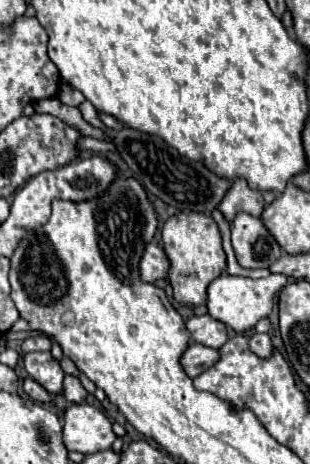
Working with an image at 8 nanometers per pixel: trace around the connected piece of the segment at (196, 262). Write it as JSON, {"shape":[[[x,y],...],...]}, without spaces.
{"shape":[[[177,213],[163,225],[163,249],[169,259],[169,283],[173,297],[183,305],[201,305],[207,301],[207,285],[217,279],[227,263],[221,247],[221,233],[211,215]]]}

